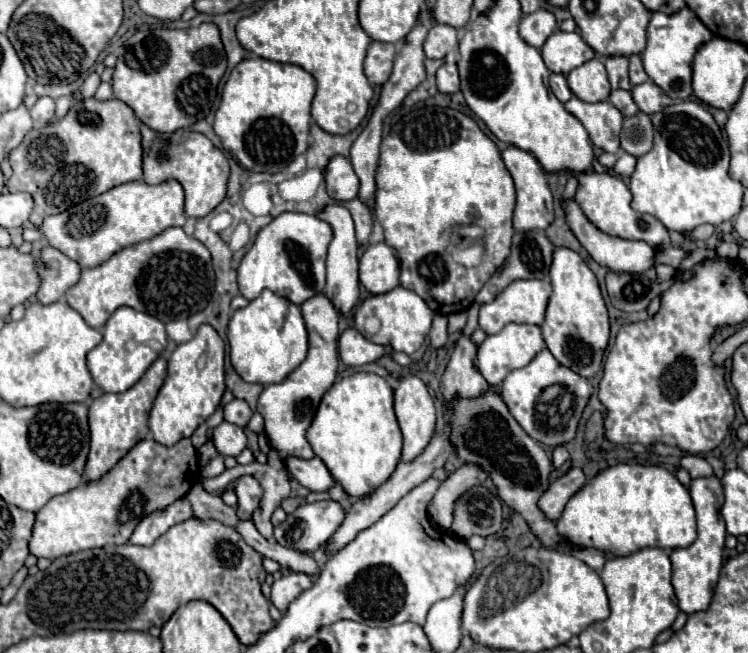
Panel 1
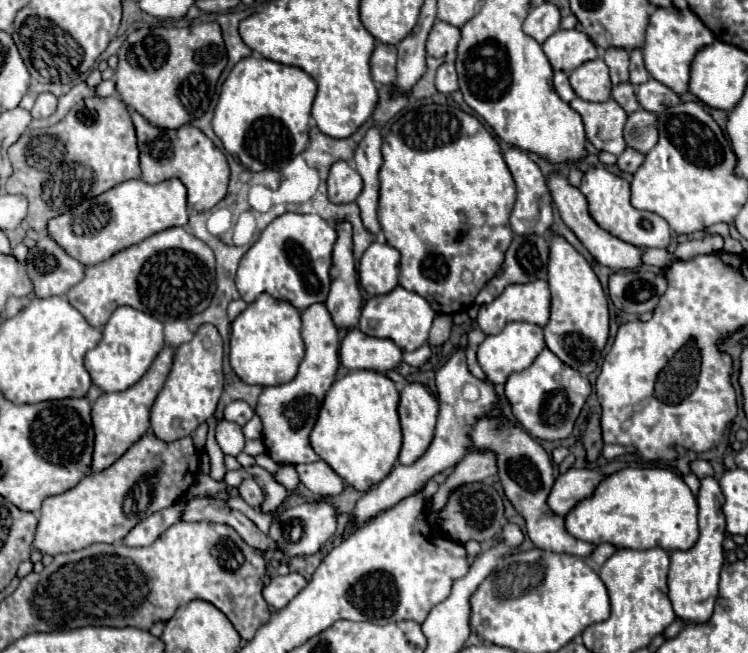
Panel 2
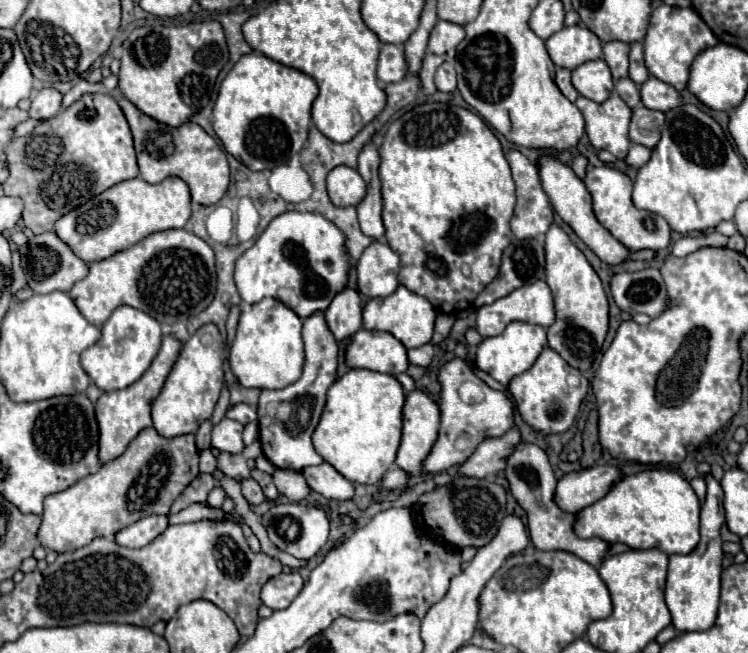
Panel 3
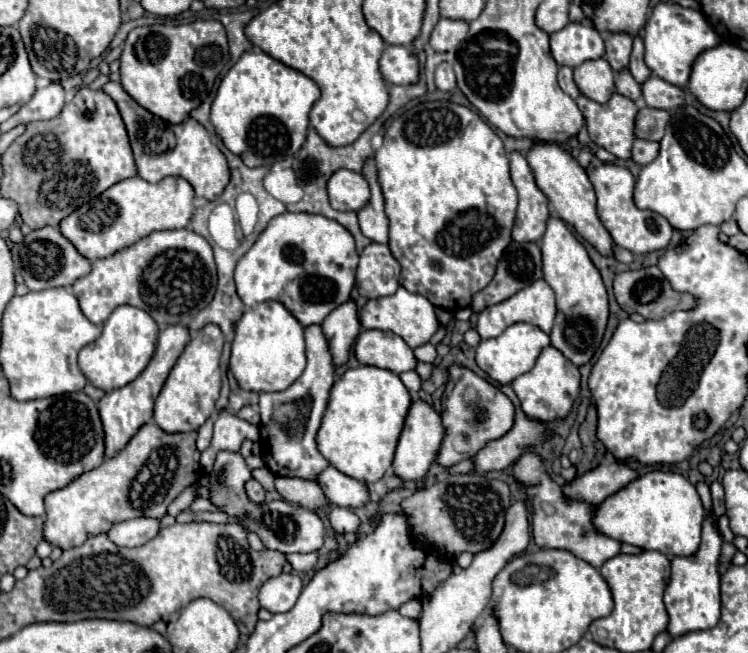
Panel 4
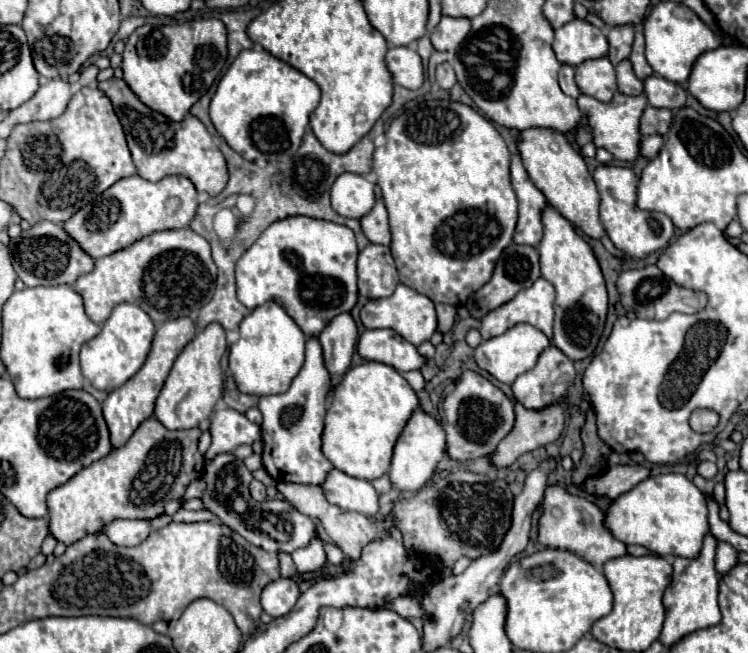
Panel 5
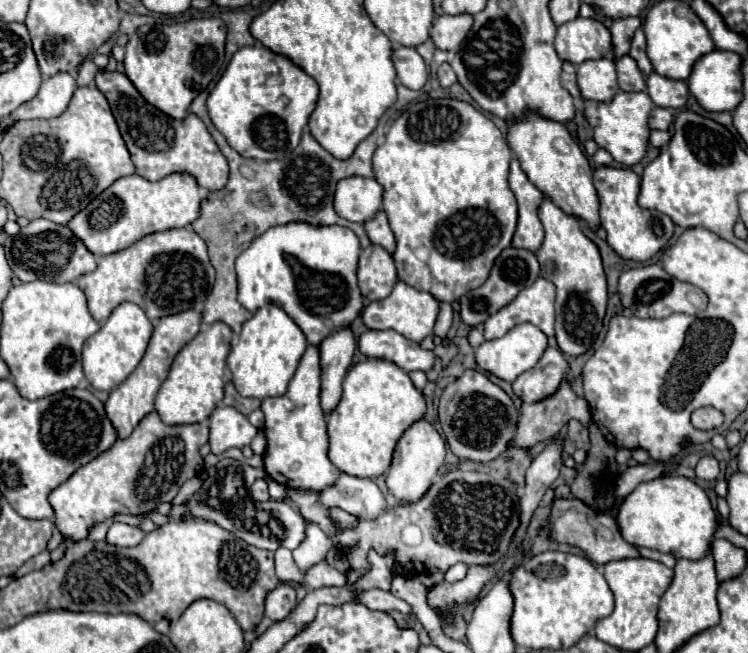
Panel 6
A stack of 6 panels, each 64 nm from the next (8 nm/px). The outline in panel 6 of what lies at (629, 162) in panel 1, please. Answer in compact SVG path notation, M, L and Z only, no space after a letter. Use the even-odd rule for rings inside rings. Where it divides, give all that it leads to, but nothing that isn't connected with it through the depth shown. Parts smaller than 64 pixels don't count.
M652 130L650 134L650 144L656 148L662 148L670 142L670 132L668 130Z

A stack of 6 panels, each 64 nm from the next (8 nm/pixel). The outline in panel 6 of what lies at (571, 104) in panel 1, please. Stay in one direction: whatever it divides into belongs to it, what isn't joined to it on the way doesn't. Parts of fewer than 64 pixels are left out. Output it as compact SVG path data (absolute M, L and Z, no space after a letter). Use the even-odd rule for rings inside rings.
M618 92L614 96L614 100L608 104L586 100L584 116L586 116L588 124L594 128L596 144L606 148L618 164L634 166L644 158L644 154L648 150L648 138L650 138L648 116L650 116L652 108L654 108L654 104L646 92Z

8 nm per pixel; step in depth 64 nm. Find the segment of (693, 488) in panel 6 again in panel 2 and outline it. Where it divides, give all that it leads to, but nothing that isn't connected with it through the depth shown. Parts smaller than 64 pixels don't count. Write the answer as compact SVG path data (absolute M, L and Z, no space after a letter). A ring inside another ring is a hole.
M624 468L616 474L610 474L604 484L600 484L600 492L592 496L592 500L584 500L580 508L572 508L566 516L566 528L578 540L590 544L610 542L618 548L632 548L632 550L648 550L660 546L662 550L690 550L698 540L698 504L696 496L690 492L686 482L680 474L666 470L666 468Z

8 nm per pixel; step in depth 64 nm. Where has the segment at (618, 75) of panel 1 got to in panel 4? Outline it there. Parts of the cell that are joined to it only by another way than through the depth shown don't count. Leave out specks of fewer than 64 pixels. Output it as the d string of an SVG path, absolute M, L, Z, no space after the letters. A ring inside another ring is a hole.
M610 32L606 36L606 60L614 72L620 72L628 66L628 56L632 50L632 36L622 32Z

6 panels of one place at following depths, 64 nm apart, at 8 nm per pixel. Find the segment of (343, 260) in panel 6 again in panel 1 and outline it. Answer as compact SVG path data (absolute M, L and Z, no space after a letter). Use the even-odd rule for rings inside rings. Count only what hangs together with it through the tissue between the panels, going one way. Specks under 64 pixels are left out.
M282 212L258 234L250 250L244 254L238 266L238 288L246 300L254 300L264 288L288 298L294 304L324 292L326 286L326 252L332 240L332 228L318 216Z

